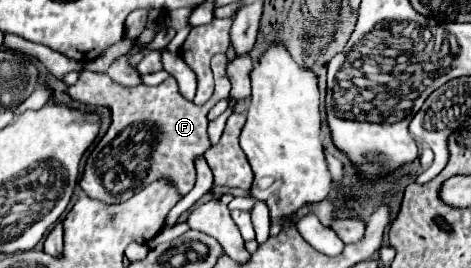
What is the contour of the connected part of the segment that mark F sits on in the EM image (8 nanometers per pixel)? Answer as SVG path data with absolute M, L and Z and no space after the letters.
M216 54L212 62L214 72L214 94L212 98L196 106L180 96L176 80L170 76L158 86L118 86L106 74L82 70L74 86L68 88L68 96L86 106L106 106L110 110L112 122L106 134L90 152L84 174L80 176L80 188L92 200L102 200L104 204L120 204L136 194L140 186L152 184L166 176L170 184L178 188L178 194L186 196L196 182L194 158L206 152L206 114L220 100L230 100L230 80L226 78L226 54Z

